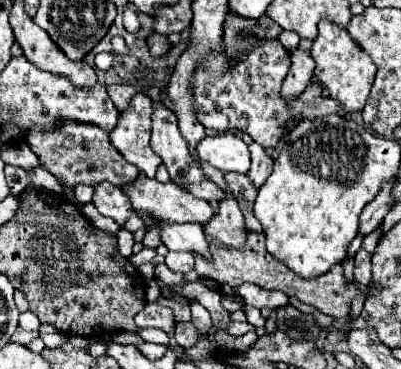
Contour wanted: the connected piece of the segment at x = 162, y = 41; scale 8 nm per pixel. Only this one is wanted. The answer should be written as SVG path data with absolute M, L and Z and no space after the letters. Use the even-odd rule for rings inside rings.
M150 34L150 38L148 38L148 48L150 48L150 56L152 56L152 58L158 58L158 56L164 56L164 54L172 48L172 42L168 40L168 36Z

